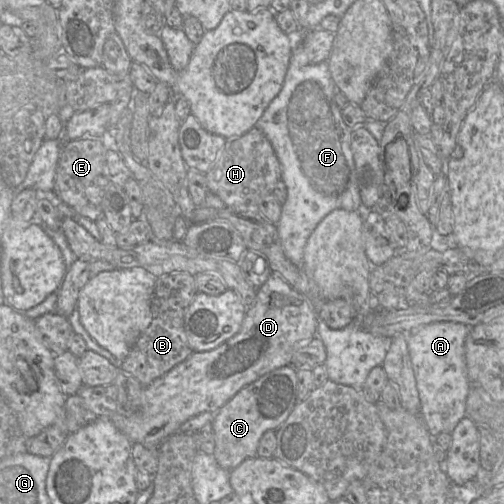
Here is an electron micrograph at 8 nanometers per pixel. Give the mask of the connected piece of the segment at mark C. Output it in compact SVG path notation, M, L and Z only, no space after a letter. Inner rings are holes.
M292 365L277 368L238 391L214 414L210 425L215 440L212 455L219 466L226 470L233 470L245 459L255 457L262 435L268 430L278 429L288 418L297 402L297 369Z

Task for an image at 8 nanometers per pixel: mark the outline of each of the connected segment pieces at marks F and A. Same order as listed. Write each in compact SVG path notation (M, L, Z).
M291 56L289 67L285 76L285 80L280 90L279 94L271 101L269 106L266 108L264 114L261 116L257 125L263 134L267 137L270 141L277 158L280 162L281 166L281 180L285 183L287 188L287 199L285 203L282 205L282 211L279 221L276 224L278 235L280 237L280 241L282 244L282 248L284 251L285 256L297 267L303 268L303 256L304 256L304 248L307 243L307 240L311 233L314 231L316 226L319 222L327 216L330 212L335 209L344 209L347 211L359 211L362 214L365 214L365 211L362 208L358 179L353 159L353 154L351 151L351 131L352 129L349 128L342 119L342 113L339 109L338 105L335 102L335 94L337 88L336 85L331 77L330 70L328 63L321 62L318 64L313 65L304 65L297 63L294 59L294 56Z
M435 322L407 334L407 344L421 402L421 417L432 437L452 433L466 416L470 382L465 341L471 328L458 322Z

